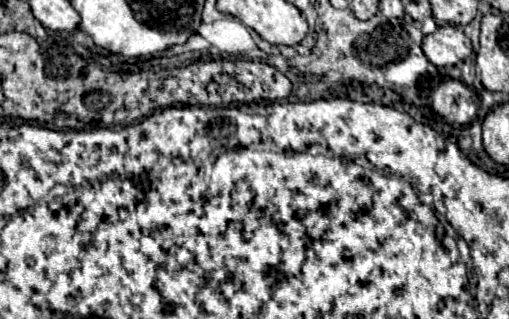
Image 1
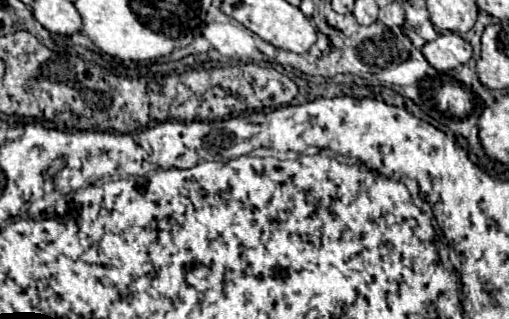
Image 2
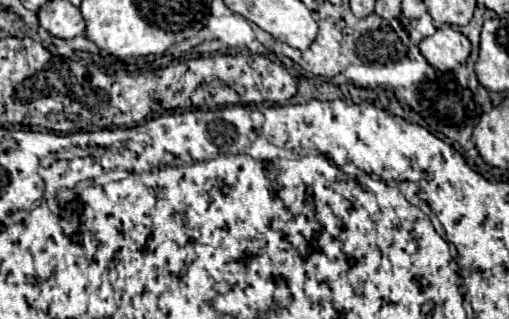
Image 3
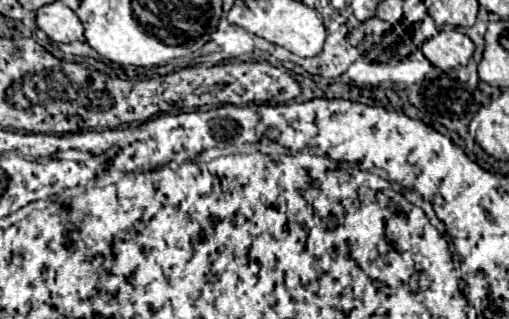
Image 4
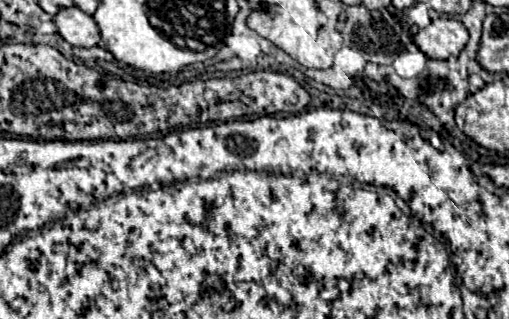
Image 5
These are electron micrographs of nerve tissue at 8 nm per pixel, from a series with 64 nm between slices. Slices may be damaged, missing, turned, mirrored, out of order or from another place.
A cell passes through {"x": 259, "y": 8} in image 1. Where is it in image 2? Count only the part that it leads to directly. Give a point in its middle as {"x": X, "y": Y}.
{"x": 277, "y": 22}

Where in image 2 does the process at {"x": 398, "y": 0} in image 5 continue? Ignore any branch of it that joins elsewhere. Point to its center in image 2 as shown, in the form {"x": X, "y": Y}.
{"x": 417, "y": 12}

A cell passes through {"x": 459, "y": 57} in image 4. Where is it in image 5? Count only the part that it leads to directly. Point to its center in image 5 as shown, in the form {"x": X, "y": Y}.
{"x": 443, "y": 39}

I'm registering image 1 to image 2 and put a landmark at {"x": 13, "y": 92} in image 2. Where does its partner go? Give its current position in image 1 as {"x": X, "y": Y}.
{"x": 7, "y": 96}

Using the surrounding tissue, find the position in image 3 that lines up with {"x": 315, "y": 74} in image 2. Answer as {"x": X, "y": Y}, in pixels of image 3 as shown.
{"x": 314, "y": 71}

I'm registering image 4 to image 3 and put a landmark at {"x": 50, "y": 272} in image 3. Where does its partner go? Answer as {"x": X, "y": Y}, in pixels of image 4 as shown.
{"x": 40, "y": 270}

